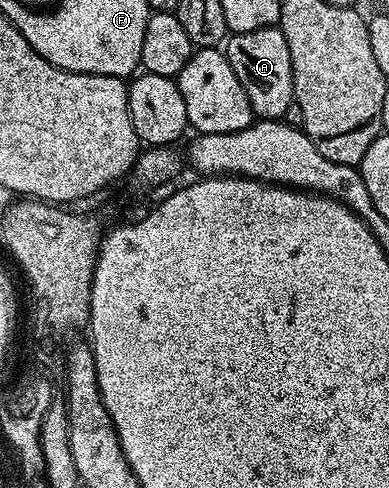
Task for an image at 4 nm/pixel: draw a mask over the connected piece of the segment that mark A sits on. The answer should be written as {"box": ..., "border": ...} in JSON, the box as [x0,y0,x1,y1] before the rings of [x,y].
{"box":[226,26,294,120],"border":[[[267,26],[254,32],[232,34],[226,42],[226,53],[230,68],[234,68],[234,76],[238,76],[242,88],[246,88],[253,115],[260,120],[283,119],[286,108],[294,99],[290,47],[286,45],[286,36],[282,36],[280,29]]]}

